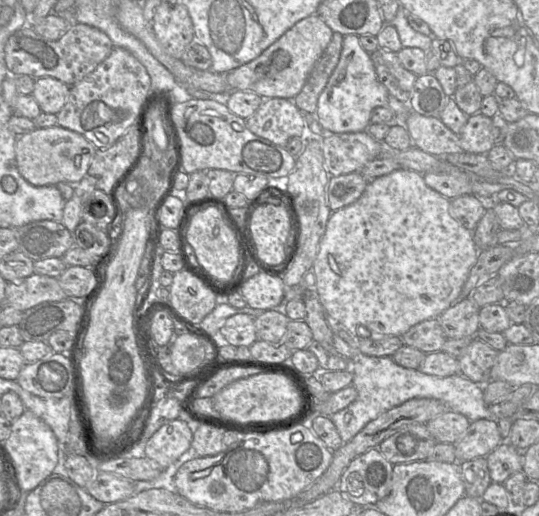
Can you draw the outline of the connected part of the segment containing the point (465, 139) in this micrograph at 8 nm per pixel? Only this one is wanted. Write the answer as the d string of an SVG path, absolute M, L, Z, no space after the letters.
M480 112L470 116L459 139L464 152L486 155L495 145L492 139L492 118Z

